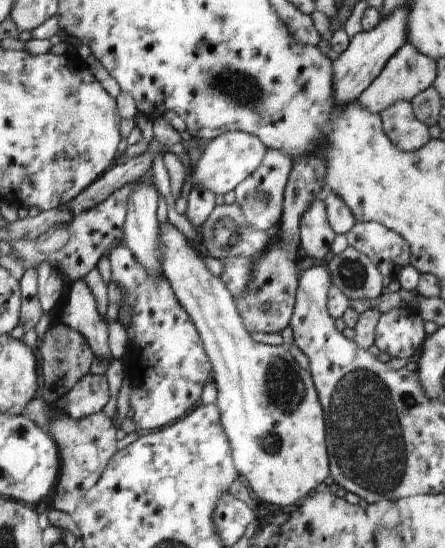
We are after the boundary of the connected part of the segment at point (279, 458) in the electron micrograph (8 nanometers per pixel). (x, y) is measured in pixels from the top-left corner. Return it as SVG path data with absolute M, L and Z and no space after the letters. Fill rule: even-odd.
M170 222L160 225L160 233L164 255L163 276L169 280L174 295L196 324L204 341L206 355L210 363L213 363L214 383L217 387L215 404L219 407L222 427L233 449L235 467L248 479L250 490L257 501L277 506L279 510L302 501L302 497L308 495L308 491L312 491L328 475L324 410L318 403L318 392L316 385L312 385L311 371L302 368L293 354L284 349L283 344L273 346L254 340L245 327L234 295L224 285L225 281L220 276L214 277L204 267L192 245Z

